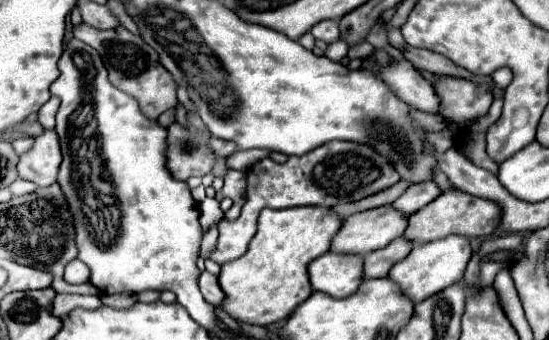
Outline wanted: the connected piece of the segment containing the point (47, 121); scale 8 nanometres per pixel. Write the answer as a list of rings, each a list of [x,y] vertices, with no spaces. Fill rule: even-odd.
[[[50,97],[38,111],[38,123],[42,123],[44,129],[54,129],[54,117],[56,117],[58,105],[60,105],[58,97]]]

